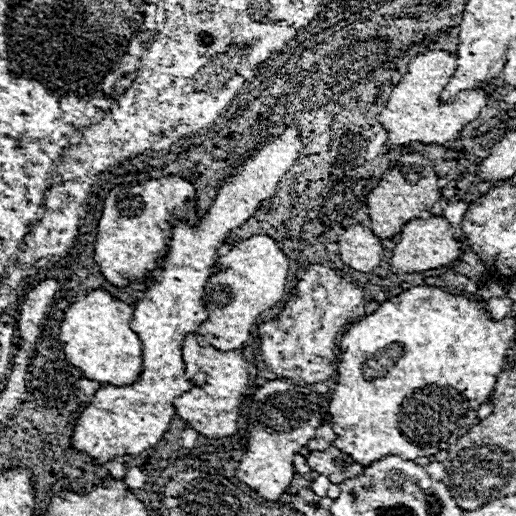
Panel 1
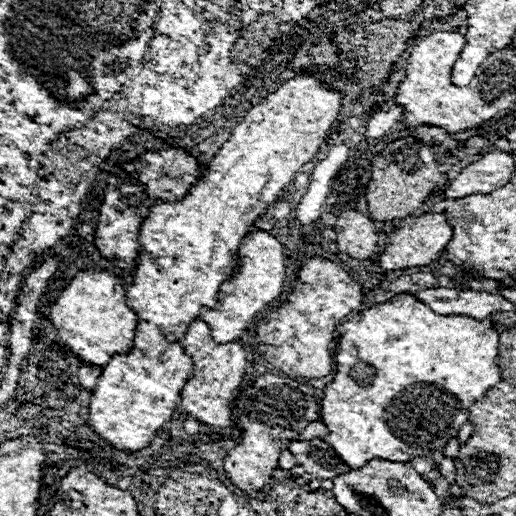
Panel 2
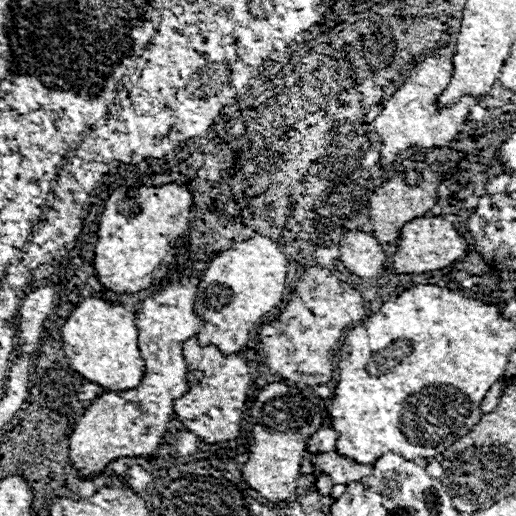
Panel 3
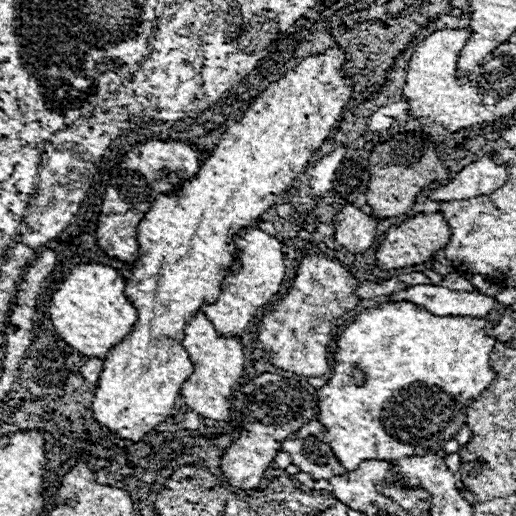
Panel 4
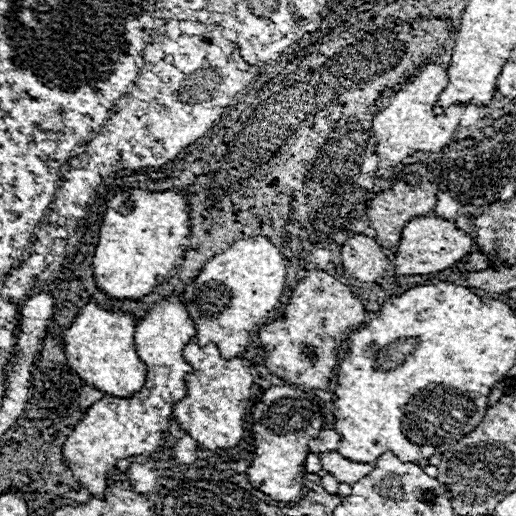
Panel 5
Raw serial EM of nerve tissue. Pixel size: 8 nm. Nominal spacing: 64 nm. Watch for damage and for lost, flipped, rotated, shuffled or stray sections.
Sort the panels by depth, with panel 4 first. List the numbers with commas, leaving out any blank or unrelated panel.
4, 2, 1, 3, 5

